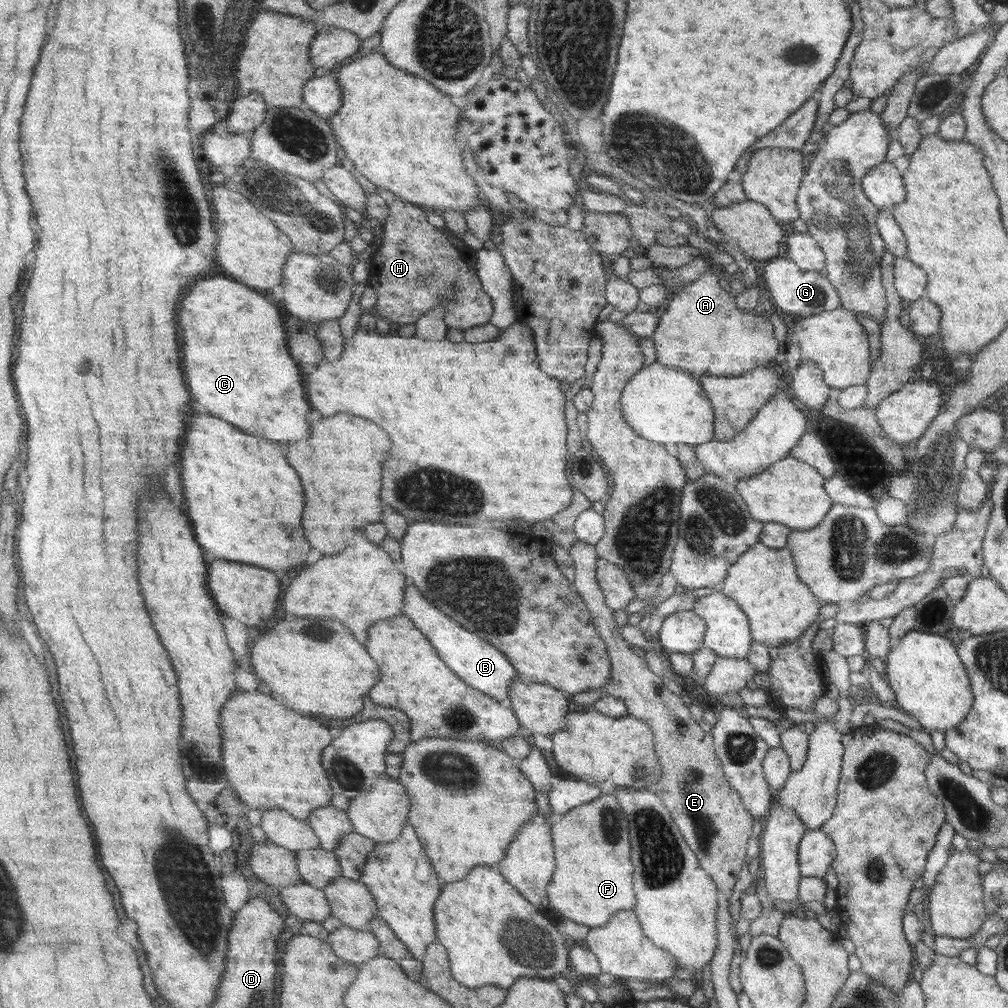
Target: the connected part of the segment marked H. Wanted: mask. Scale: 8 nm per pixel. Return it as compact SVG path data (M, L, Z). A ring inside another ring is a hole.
M402 199L389 203L391 214L384 225L385 240L371 260L370 281L378 292L378 303L375 308L377 313L388 322L417 324L427 312L444 305L447 308L446 320L449 327L465 331L491 322L495 315L495 304L480 277L477 251L466 245L464 239L454 234L447 226L438 228L430 224L430 211L425 207Z

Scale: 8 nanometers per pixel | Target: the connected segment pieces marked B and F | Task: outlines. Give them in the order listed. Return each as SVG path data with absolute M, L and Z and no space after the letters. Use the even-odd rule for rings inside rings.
M412 582L406 589L405 604L404 614L408 614L414 620L414 624L430 636L434 646L438 646L438 652L442 654L442 658L446 658L446 662L450 662L450 666L454 666L454 670L458 670L458 674L462 674L462 678L466 678L466 682L470 682L470 686L474 686L474 689L478 689L492 698L497 698L504 704L512 702L510 689L520 672L505 652L498 650L494 644L486 642L475 632L464 628L460 622L456 622L448 614L444 614Z
M616 793L556 817L555 845L558 874L550 883L550 898L566 919L592 928L606 926L618 911L636 908L636 866L632 860L630 819Z

